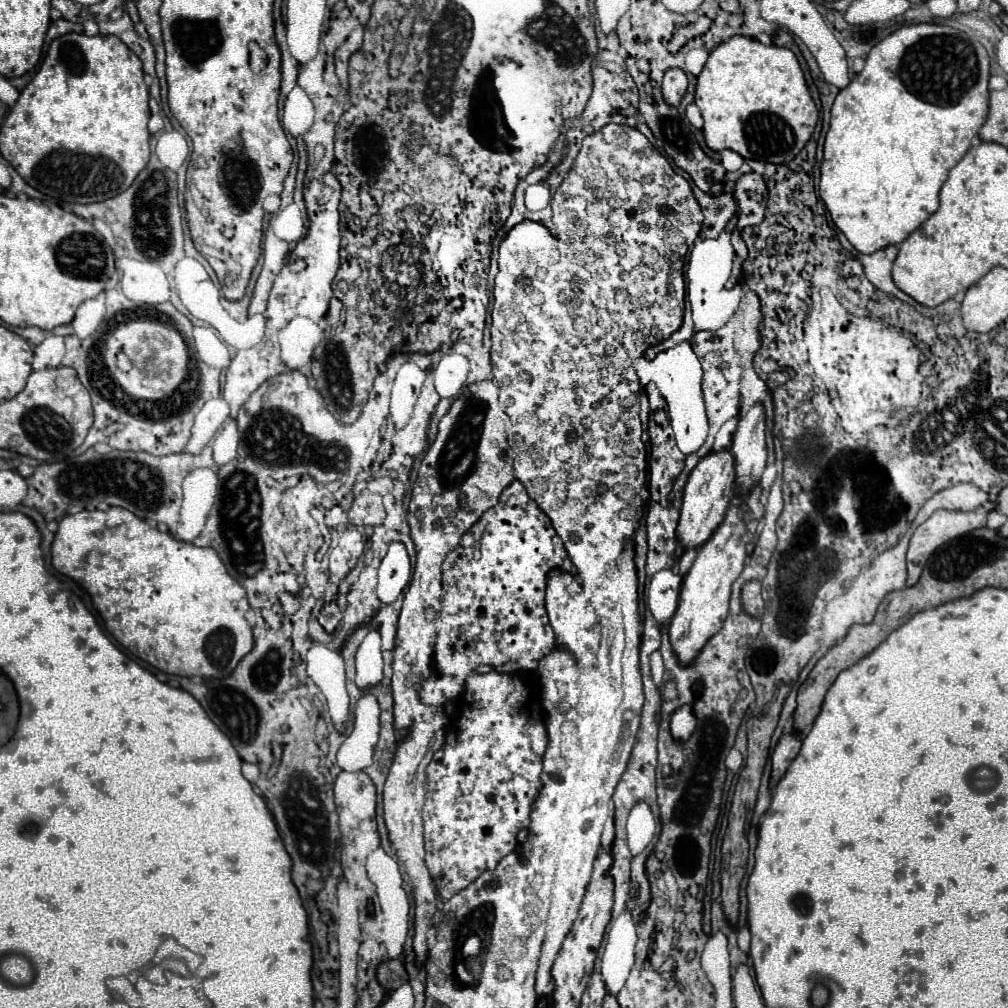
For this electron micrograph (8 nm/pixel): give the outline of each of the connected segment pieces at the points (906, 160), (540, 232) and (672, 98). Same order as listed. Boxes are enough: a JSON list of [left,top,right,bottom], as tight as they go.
[[820,24,990,254],[492,220,646,572],[662,68,688,106]]

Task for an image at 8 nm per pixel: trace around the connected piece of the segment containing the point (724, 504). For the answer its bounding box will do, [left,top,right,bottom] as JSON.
[676,450,736,550]

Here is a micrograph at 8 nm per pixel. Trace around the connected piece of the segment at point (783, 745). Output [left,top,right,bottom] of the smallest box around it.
[770,734,800,794]

